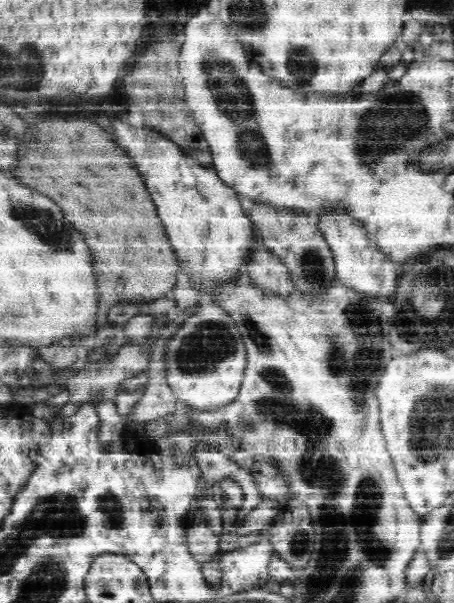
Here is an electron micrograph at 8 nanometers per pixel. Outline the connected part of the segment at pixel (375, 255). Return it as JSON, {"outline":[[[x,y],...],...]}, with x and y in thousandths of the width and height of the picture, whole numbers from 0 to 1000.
{"outline":[[[758,357],[703,362],[705,380],[731,415],[742,448],[742,466],[762,479],[793,486],[804,496],[863,499],[877,479],[881,456],[890,446],[868,439],[802,390],[802,381],[782,367],[767,367]]]}

